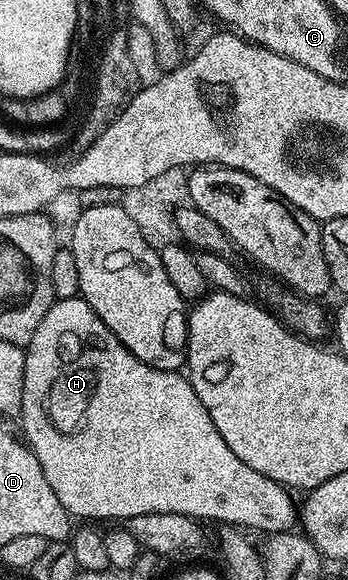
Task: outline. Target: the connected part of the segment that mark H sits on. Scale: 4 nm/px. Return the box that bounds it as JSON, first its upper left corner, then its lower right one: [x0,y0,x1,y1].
[21,297,297,533]

